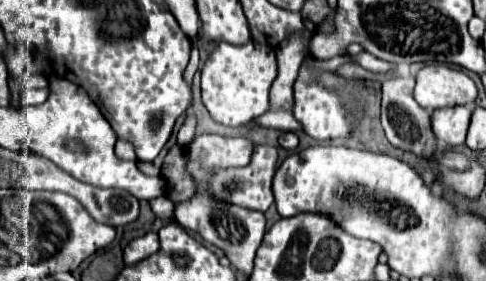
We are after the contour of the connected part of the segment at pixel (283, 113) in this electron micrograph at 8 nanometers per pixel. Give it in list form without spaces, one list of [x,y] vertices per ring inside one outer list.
[[[271,96],[271,106],[273,106],[273,110],[267,112],[267,116],[259,116],[259,118],[251,120],[251,124],[263,126],[263,128],[275,128],[281,132],[303,130],[303,126],[291,116],[291,98],[289,96],[283,96],[283,98]]]

